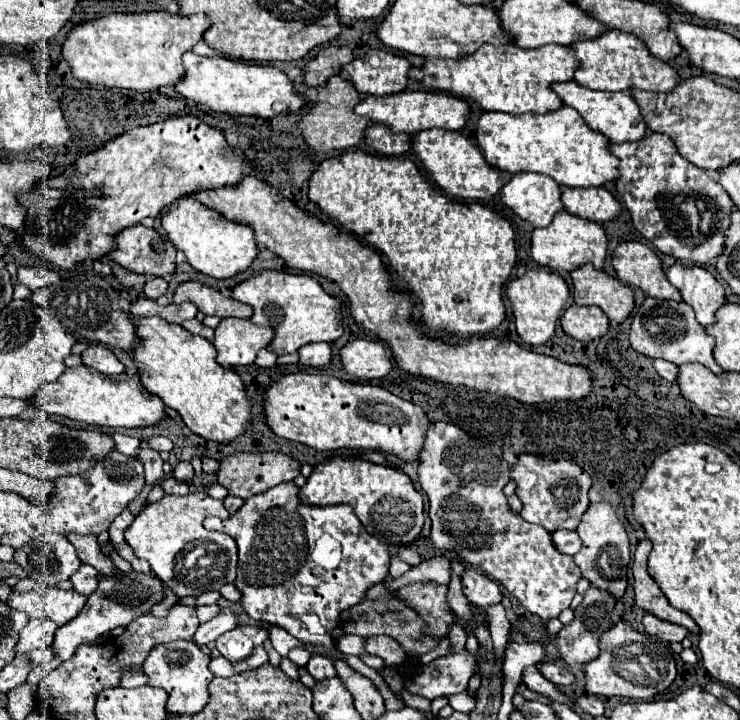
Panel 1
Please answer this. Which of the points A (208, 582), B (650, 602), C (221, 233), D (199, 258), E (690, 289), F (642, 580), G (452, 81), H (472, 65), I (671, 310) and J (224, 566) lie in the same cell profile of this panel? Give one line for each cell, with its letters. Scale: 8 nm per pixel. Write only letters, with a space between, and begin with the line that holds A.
A J
B F
C D
E
G H
I

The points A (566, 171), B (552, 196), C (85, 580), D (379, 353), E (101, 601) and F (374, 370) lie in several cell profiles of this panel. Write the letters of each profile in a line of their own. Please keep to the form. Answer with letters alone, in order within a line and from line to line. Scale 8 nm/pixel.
A
B
C
D F
E

